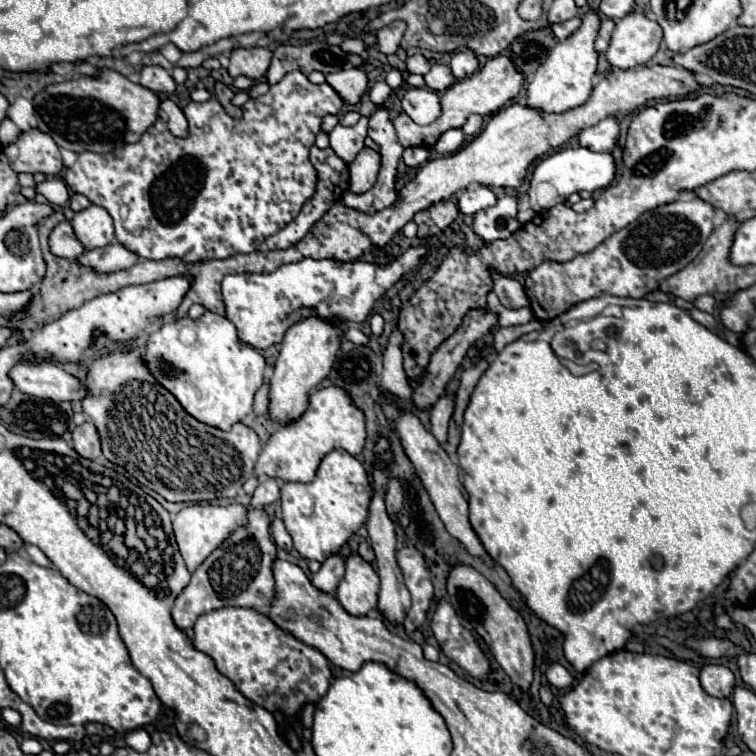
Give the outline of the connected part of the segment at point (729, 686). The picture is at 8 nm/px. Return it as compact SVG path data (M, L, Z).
M704 665L700 671L700 683L712 697L730 697L734 691L734 675L724 665Z

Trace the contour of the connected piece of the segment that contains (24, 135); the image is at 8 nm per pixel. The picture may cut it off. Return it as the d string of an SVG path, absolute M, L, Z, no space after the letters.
M36 127L22 131L18 139L4 149L4 153L16 173L56 175L62 169L58 145L48 133L42 133Z

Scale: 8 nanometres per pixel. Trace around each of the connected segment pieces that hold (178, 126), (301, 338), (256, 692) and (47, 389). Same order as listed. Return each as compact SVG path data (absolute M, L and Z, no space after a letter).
M162 99L160 101L160 109L168 115L168 127L174 135L186 137L186 117L182 113L182 109L172 101L172 99Z
M318 315L304 317L296 321L284 335L280 355L274 363L274 373L270 377L270 417L276 423L290 421L290 417L298 417L302 409L306 409L308 391L314 389L332 369L336 353L342 343L342 325L334 321L326 321Z
M214 609L198 617L194 633L196 649L208 653L216 661L216 669L230 677L244 697L270 713L282 711L286 717L296 717L306 703L316 703L330 685L328 659L256 609Z
M16 363L8 371L16 389L26 395L52 399L52 401L82 401L86 397L86 387L54 363Z

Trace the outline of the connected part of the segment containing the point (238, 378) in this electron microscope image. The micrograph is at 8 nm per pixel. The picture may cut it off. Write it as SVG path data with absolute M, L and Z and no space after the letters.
M206 311L202 319L192 321L190 317L184 317L180 321L170 321L164 323L158 331L150 333L148 345L144 349L144 359L158 379L170 393L176 395L180 405L198 421L218 427L222 431L228 431L234 423L242 421L246 415L252 413L254 405L254 393L262 387L264 383L264 371L266 371L266 361L264 357L250 345L238 339L236 327L222 315L216 315L212 311Z

